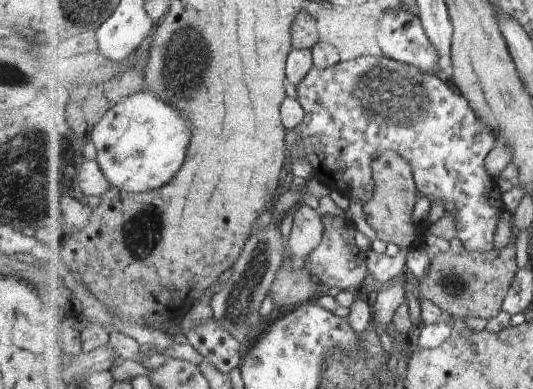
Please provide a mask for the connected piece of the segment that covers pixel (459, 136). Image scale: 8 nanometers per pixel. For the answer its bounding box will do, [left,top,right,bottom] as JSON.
[296,56,505,252]

